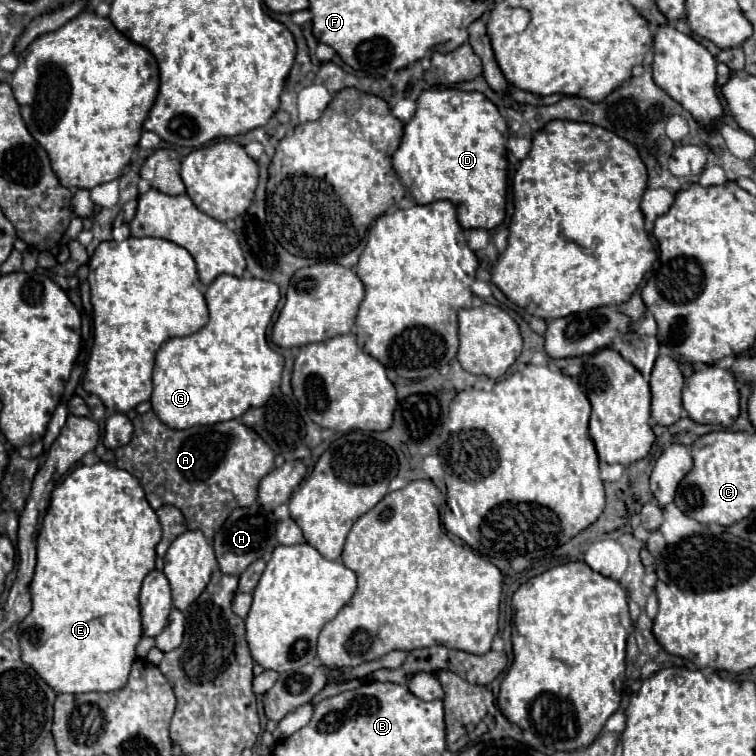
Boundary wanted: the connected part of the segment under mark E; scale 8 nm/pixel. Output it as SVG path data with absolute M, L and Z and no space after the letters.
M97 462L91 466L77 466L53 492L51 492L51 504L43 518L43 526L39 530L37 538L37 566L35 576L31 582L31 602L33 608L29 616L19 626L19 638L21 638L21 650L23 650L23 662L29 664L57 694L69 692L69 694L81 694L81 692L113 692L125 686L129 678L131 664L135 660L135 646L141 640L141 618L139 618L139 590L143 578L155 568L155 546L161 540L161 524L149 502L145 500L145 492L135 476L131 476L127 470L121 470L117 466L111 466L107 462Z

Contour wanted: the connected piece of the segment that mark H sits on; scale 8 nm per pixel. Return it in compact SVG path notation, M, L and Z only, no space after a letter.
M255 502L253 506L247 506L247 508L235 508L213 540L213 550L215 550L221 572L239 576L257 558L271 556L271 552L277 546L275 526L277 526L277 520L275 520L273 512L265 510L259 502Z

